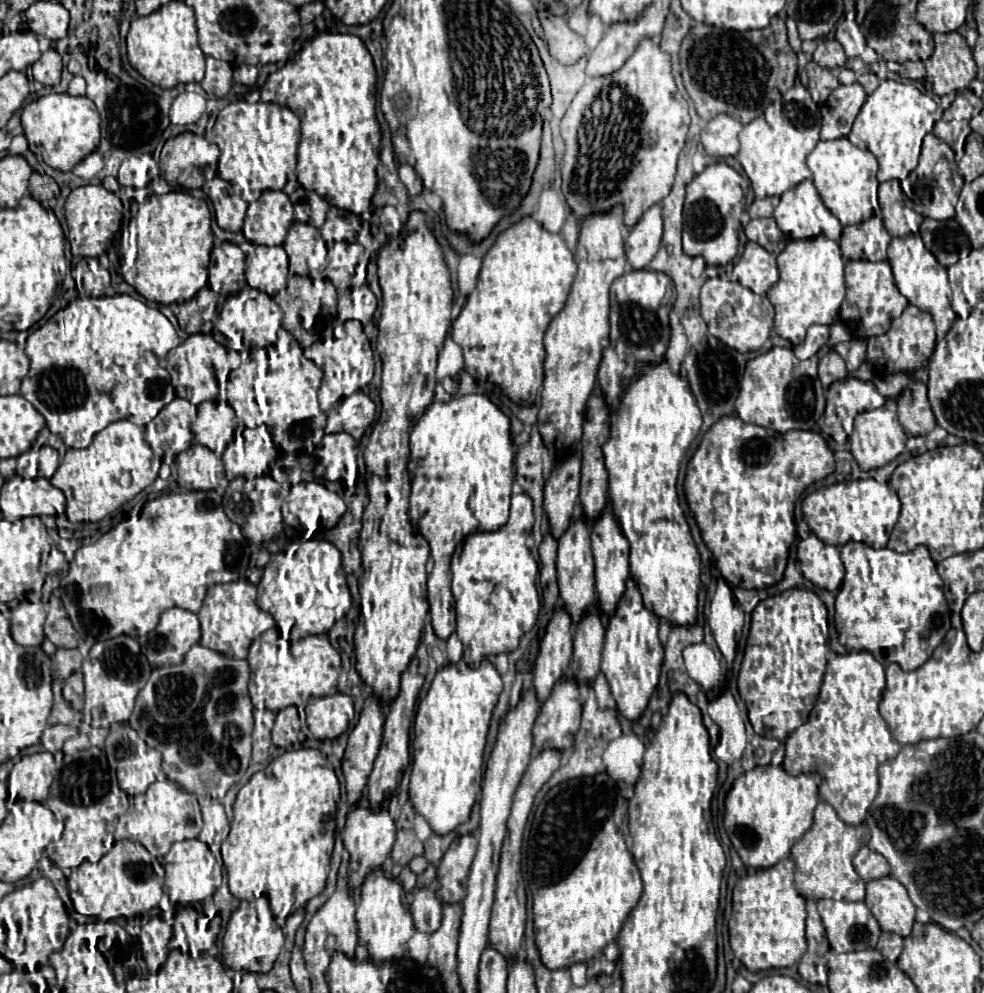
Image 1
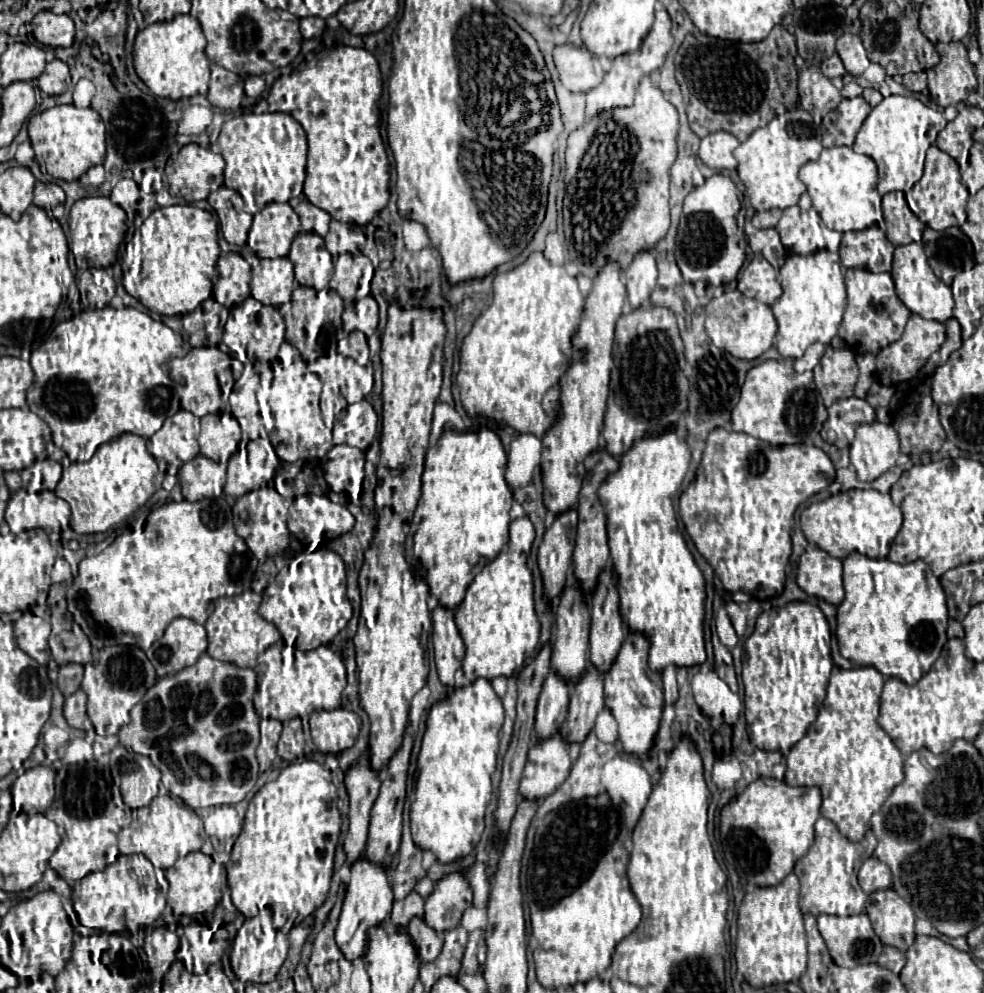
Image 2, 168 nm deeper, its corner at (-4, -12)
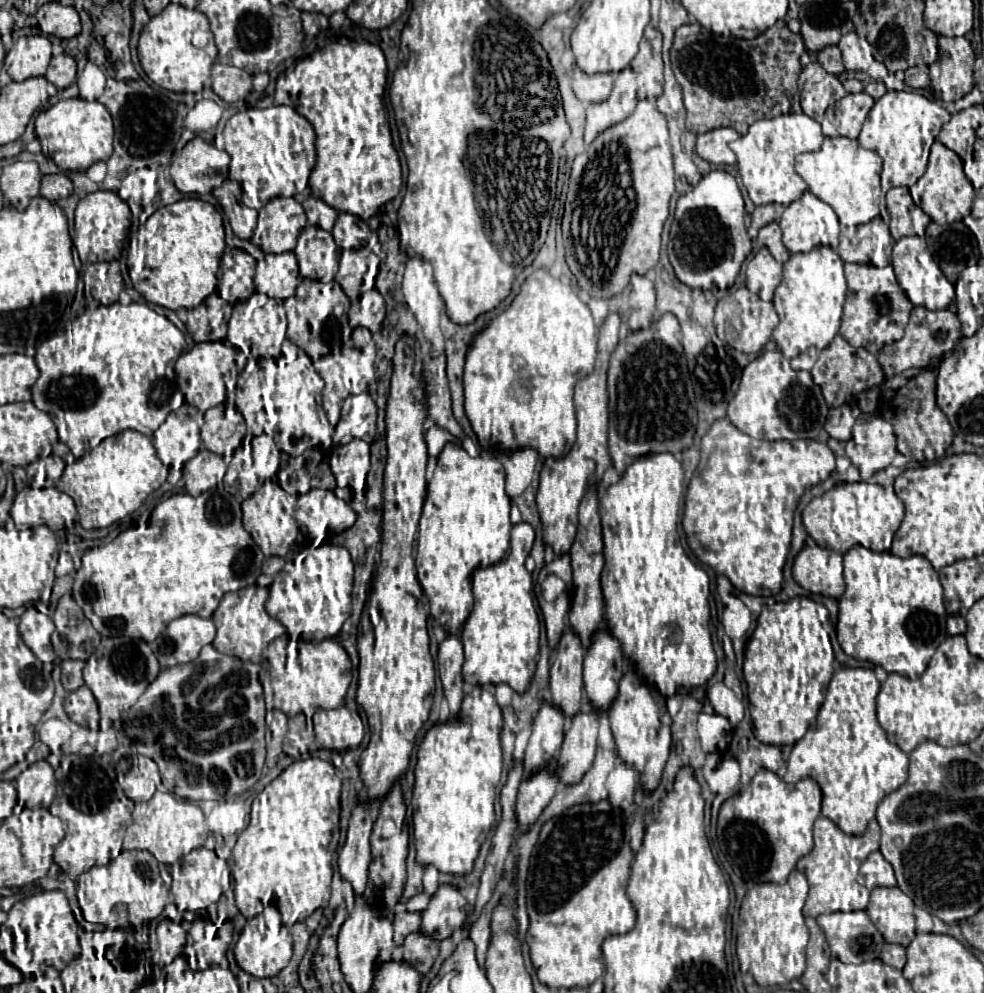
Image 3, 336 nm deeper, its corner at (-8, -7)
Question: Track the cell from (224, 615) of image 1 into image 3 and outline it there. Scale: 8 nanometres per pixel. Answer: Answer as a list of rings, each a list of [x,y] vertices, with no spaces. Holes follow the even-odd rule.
[[[257,585],[224,594],[224,598],[220,600],[220,606],[216,608],[216,612],[212,616],[216,630],[218,630],[212,646],[222,654],[236,656],[240,660],[260,662],[264,648],[278,636],[286,634],[284,626],[278,620],[274,620],[272,616],[268,616],[268,612],[264,610],[266,598],[268,598],[268,588],[258,588]]]

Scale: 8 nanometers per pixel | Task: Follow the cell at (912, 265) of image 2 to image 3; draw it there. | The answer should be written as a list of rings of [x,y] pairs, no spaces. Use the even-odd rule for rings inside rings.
[[[908,236],[908,238],[900,238],[894,244],[892,268],[896,272],[898,284],[902,286],[902,290],[906,292],[906,296],[910,298],[912,304],[926,306],[928,310],[944,310],[954,300],[954,286],[946,280],[946,276],[942,274],[942,270],[934,262],[924,237]]]

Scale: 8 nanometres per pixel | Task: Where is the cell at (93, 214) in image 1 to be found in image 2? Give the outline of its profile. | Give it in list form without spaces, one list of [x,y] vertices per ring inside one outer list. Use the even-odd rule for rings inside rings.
[[[86,197],[72,205],[68,223],[72,235],[72,254],[78,269],[108,267],[116,261],[118,245],[126,233],[126,213],[122,207],[112,203],[108,197]]]

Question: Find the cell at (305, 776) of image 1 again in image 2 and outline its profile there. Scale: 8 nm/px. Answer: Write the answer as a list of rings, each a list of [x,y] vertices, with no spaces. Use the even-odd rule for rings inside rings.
[[[316,761],[284,767],[276,781],[266,783],[252,797],[227,870],[232,903],[245,918],[270,908],[274,927],[288,933],[324,903],[340,835],[336,801],[330,771]]]

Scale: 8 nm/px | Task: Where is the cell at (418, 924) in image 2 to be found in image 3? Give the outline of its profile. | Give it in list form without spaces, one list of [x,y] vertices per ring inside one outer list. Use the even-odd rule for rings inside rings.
[[[412,932],[402,948],[404,948],[404,962],[412,962],[412,966],[416,966],[416,970],[420,970],[422,976],[432,968],[438,956],[438,944],[420,932]]]

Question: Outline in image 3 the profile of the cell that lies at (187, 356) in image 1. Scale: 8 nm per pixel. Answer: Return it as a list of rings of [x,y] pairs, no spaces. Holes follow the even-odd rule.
[[[202,342],[196,344],[190,352],[182,354],[176,360],[176,376],[178,376],[178,386],[186,398],[186,402],[190,406],[196,406],[200,412],[206,412],[212,406],[218,406],[220,402],[226,400],[226,386],[222,380],[222,372],[220,372],[220,358],[224,352],[224,344],[222,342]]]

